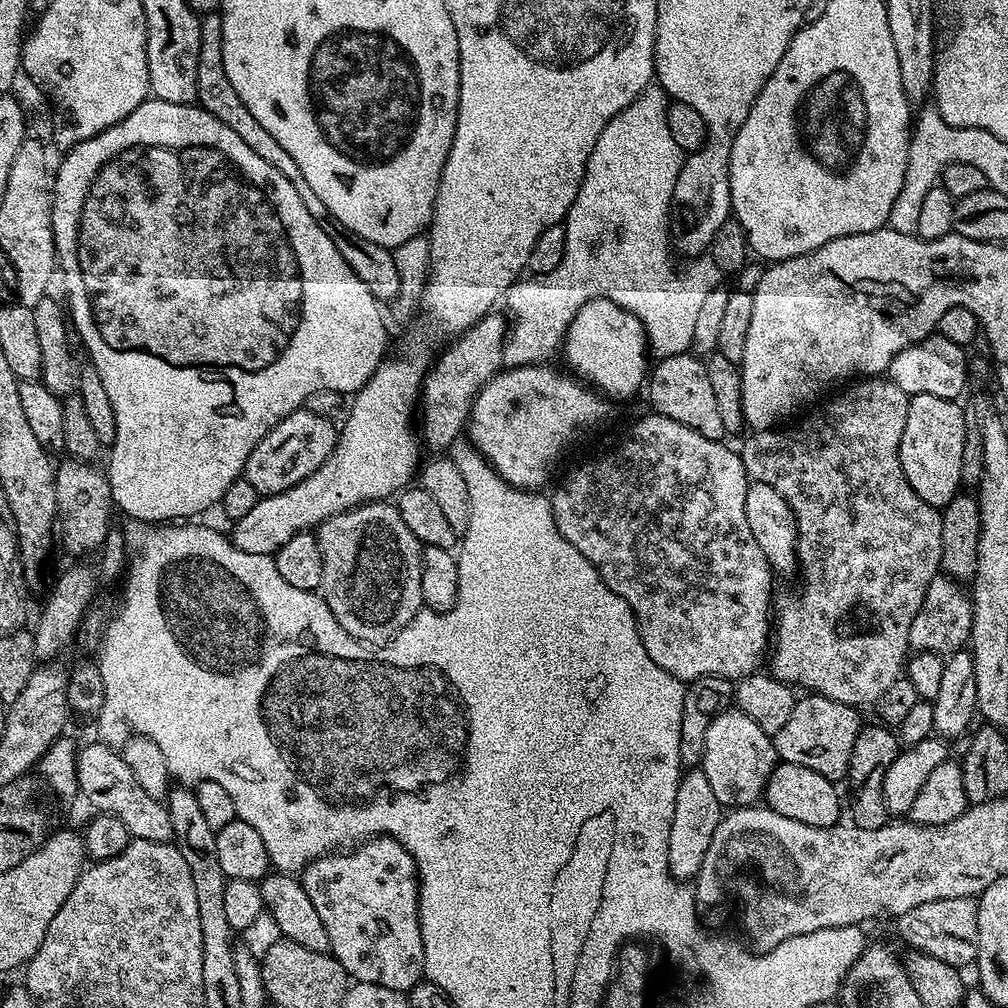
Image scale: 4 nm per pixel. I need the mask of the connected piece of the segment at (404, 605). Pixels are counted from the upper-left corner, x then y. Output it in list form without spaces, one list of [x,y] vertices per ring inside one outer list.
[[[373,502],[339,512],[329,520],[322,521],[315,529],[315,534],[322,550],[322,582],[318,592],[346,634],[361,642],[387,642],[422,611],[422,545],[418,538],[414,538],[414,534],[410,534],[406,522],[402,522],[395,503]]]

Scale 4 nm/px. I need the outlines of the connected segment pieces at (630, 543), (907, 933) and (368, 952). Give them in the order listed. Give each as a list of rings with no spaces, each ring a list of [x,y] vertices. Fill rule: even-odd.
[[[647,414],[641,420],[636,420],[632,424],[632,429],[624,436],[624,441],[617,448],[612,448],[609,452],[604,452],[601,456],[596,456],[593,460],[584,460],[577,468],[572,468],[564,476],[564,481],[556,488],[556,493],[551,493],[552,513],[554,514],[554,522],[558,526],[558,530],[562,534],[562,538],[566,542],[570,542],[570,546],[574,546],[574,550],[578,550],[578,554],[582,554],[582,558],[586,558],[586,562],[593,564],[598,570],[598,574],[602,578],[602,582],[606,582],[606,586],[610,586],[610,590],[614,590],[614,594],[618,594],[618,598],[622,598],[626,602],[626,606],[630,606],[630,610],[636,619],[638,626],[638,634],[642,646],[646,646],[646,654],[650,654],[650,658],[654,658],[654,662],[658,662],[658,666],[662,666],[662,670],[666,670],[670,674],[674,674],[674,678],[685,682],[697,680],[699,676],[721,676],[730,681],[738,681],[744,676],[751,676],[757,671],[756,668],[760,663],[765,663],[766,653],[770,648],[770,617],[774,612],[774,596],[772,600],[772,580],[774,581],[774,573],[768,567],[766,558],[762,554],[762,550],[758,550],[758,542],[754,542],[754,534],[750,534],[750,526],[746,522],[746,490],[750,483],[748,471],[744,469],[744,463],[740,457],[739,451],[734,447],[727,448],[727,443],[711,440],[710,438],[702,438],[702,434],[698,434],[698,430],[690,430],[690,426],[682,426],[682,422],[674,422],[674,418],[666,418],[655,414]]]
[[[958,896],[922,902],[922,906],[914,906],[914,910],[906,910],[906,914],[899,916],[895,924],[902,939],[909,939],[917,949],[929,952],[942,962],[965,966],[964,964],[971,965],[975,961],[978,938],[975,899]]]
[[[374,836],[357,843],[351,850],[336,850],[320,856],[303,868],[302,883],[306,898],[310,898],[314,910],[318,910],[318,918],[322,918],[322,926],[326,926],[331,955],[348,971],[353,981],[374,982],[406,993],[421,983],[424,951],[420,929],[420,878],[414,858],[395,838]]]

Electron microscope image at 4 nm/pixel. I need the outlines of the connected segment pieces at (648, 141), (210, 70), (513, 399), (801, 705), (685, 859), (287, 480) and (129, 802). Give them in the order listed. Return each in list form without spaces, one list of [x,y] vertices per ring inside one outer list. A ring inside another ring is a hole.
[[[653,82],[626,106],[626,110],[610,118],[602,134],[598,134],[578,194],[562,221],[566,230],[566,254],[562,254],[562,262],[556,267],[556,276],[548,280],[548,296],[552,296],[552,316],[548,316],[548,320],[560,324],[561,334],[566,334],[581,306],[601,296],[639,318],[651,355],[661,360],[691,349],[694,322],[702,311],[704,299],[710,295],[710,290],[722,284],[722,274],[718,266],[714,266],[711,255],[701,254],[689,259],[685,268],[676,268],[672,261],[674,249],[668,235],[668,221],[674,186],[686,153],[674,142],[670,126],[666,126],[669,103],[664,89]]]
[[[216,10],[205,12],[200,16],[196,100],[199,107],[214,114],[214,118],[218,118],[218,122],[230,126],[230,130],[234,130],[234,134],[238,134],[238,138],[242,138],[242,142],[246,142],[246,146],[250,146],[250,150],[254,150],[254,154],[258,154],[258,158],[270,162],[270,166],[274,166],[274,170],[278,170],[278,174],[282,174],[282,178],[286,178],[290,182],[290,186],[294,186],[294,190],[298,190],[298,198],[302,198],[302,203],[306,206],[306,210],[310,210],[314,219],[321,222],[329,219],[326,206],[322,206],[318,194],[314,194],[314,189],[306,182],[302,170],[298,170],[294,158],[290,158],[290,154],[286,154],[286,150],[282,150],[281,144],[271,134],[266,134],[264,127],[258,123],[258,118],[254,118],[254,114],[250,114],[250,110],[246,110],[242,98],[238,98],[238,94],[234,91],[234,86],[230,86],[230,78],[226,78],[226,66],[222,66],[222,18],[219,11]]]
[[[539,362],[521,368],[504,368],[497,372],[493,380],[486,382],[486,386],[476,396],[466,425],[466,436],[472,447],[484,455],[484,459],[507,484],[513,484],[515,488],[543,489],[560,455],[608,416],[609,401],[603,395],[586,387],[575,375],[567,371],[559,372],[548,364]]]
[[[804,694],[797,699],[790,718],[786,718],[782,730],[772,737],[776,755],[785,764],[806,766],[822,778],[840,782],[847,777],[850,766],[850,754],[854,750],[854,738],[858,738],[862,721],[855,707],[842,702],[834,702],[825,696]]]
[[[703,769],[685,771],[676,786],[674,818],[670,824],[670,840],[667,842],[667,864],[671,874],[679,881],[695,879],[700,872],[712,837],[719,833],[724,806],[718,802]]]
[[[307,410],[291,412],[282,418],[282,422],[278,422],[278,426],[270,429],[258,446],[254,446],[244,467],[243,479],[248,480],[261,497],[282,494],[282,490],[298,486],[298,482],[314,474],[314,470],[318,470],[318,466],[322,466],[322,462],[326,462],[336,448],[338,428],[332,423],[329,417]]]
[[[103,742],[88,744],[79,749],[78,766],[79,795],[85,796],[96,807],[97,813],[118,818],[126,826],[129,837],[150,842],[169,843],[173,839],[170,814],[161,801],[154,799],[142,786],[138,786],[130,766],[126,766],[123,755],[113,745]]]

